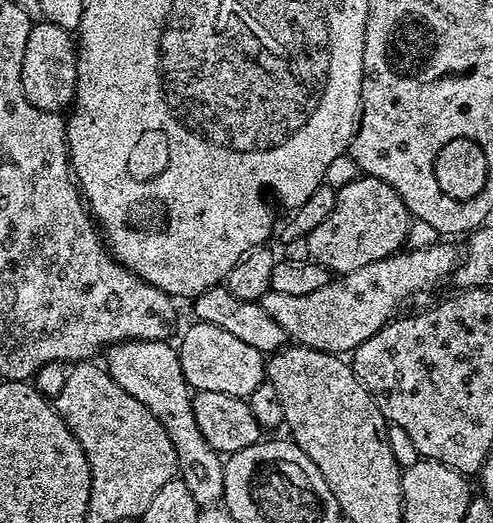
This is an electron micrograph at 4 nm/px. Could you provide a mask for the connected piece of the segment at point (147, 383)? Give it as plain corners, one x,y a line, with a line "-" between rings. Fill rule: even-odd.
167,339
119,341
116,345
108,345
105,350
105,368
113,383
121,387
121,391
129,391
129,395
133,395
133,399
144,405
158,419
161,427
165,427
165,435
169,435
177,455
178,480
189,487
193,499
197,499
201,507
215,507
223,500
224,458
213,447
209,447
205,435
201,435
201,427
197,427
191,402
193,390
187,384
185,371
181,371
178,348
169,342

